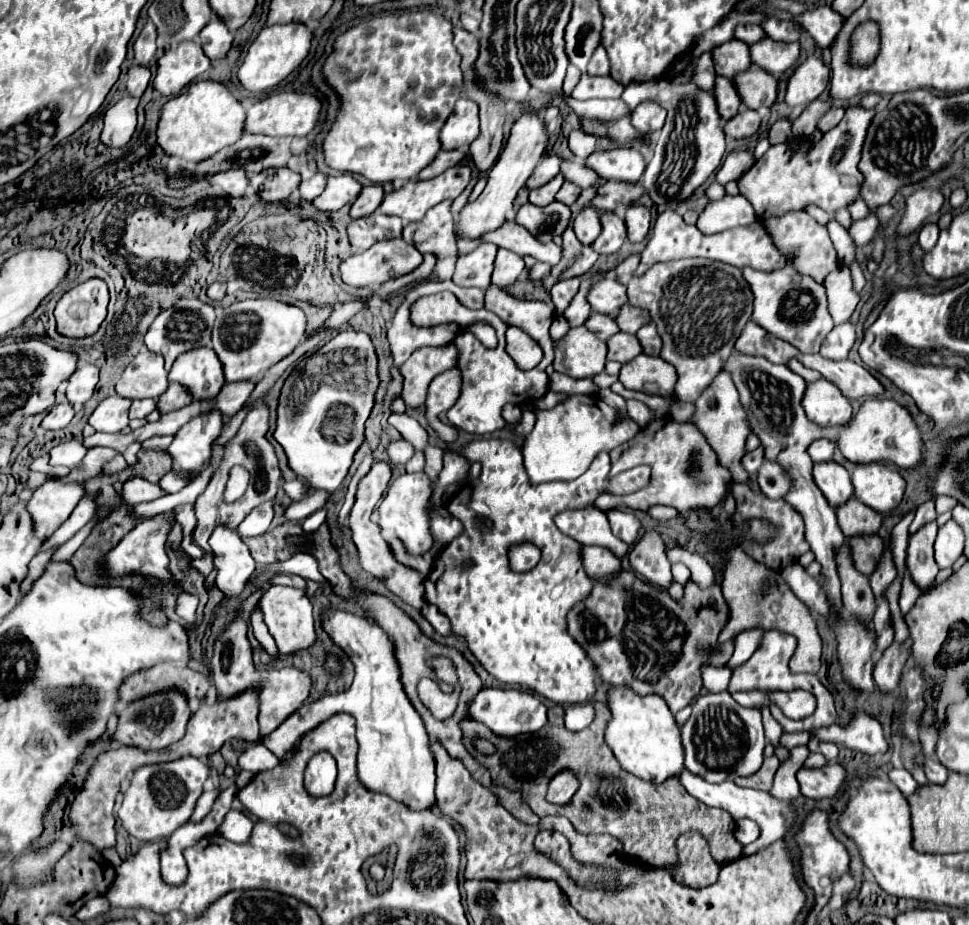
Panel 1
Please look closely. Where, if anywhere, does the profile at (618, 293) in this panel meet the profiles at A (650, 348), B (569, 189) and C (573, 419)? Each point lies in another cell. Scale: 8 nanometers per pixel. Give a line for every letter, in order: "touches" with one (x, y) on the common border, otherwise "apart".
A: apart
B: apart
C: apart

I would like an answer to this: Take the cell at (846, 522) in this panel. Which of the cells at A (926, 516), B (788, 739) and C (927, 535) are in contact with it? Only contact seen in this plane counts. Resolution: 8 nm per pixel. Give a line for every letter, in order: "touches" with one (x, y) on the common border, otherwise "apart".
A: apart
B: apart
C: apart

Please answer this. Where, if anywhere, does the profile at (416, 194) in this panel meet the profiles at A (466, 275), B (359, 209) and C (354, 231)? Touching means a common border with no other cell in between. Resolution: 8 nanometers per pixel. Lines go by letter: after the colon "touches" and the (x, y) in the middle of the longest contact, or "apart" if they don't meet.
A: apart
B: touches (382, 202)
C: touches (392, 215)

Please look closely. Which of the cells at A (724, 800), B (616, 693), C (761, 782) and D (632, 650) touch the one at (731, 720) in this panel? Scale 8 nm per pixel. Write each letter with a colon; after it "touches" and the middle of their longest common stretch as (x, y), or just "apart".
A: touches (705, 779)
B: touches (682, 747)
C: touches (751, 773)
D: touches (696, 697)

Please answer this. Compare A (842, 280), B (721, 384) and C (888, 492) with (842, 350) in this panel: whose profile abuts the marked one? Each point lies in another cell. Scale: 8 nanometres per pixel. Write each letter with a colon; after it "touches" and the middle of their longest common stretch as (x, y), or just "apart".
A: touches (841, 323)
B: apart
C: apart

